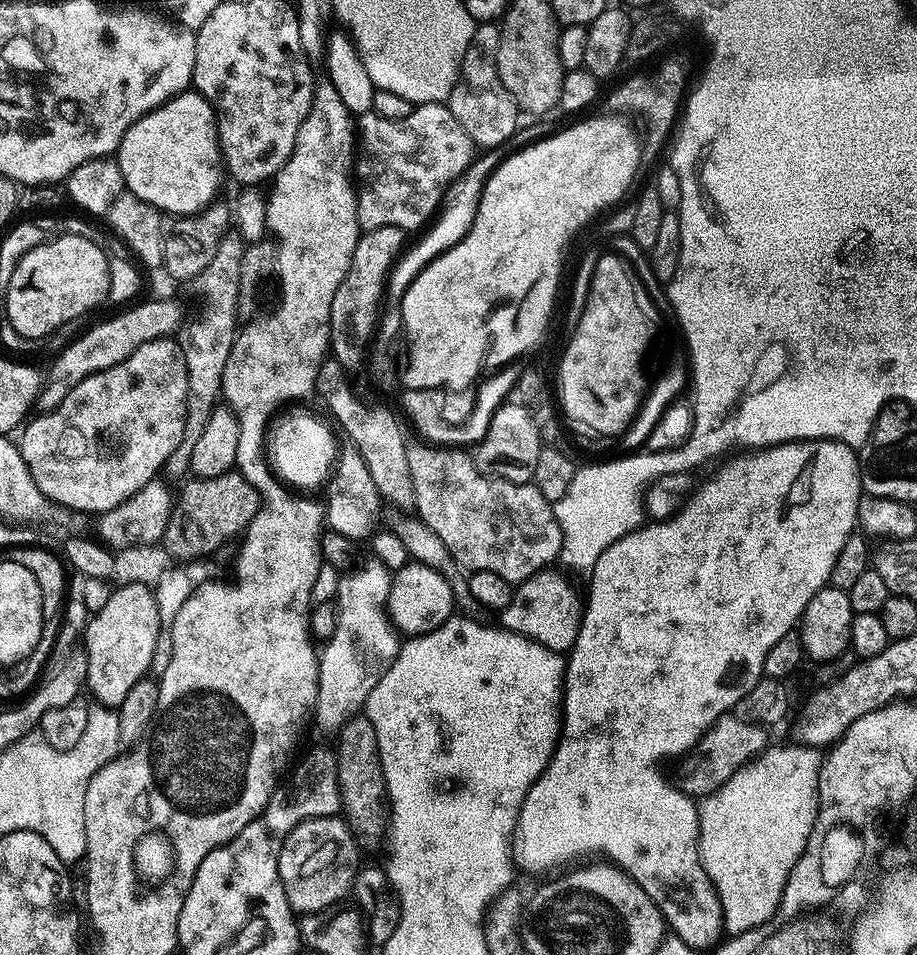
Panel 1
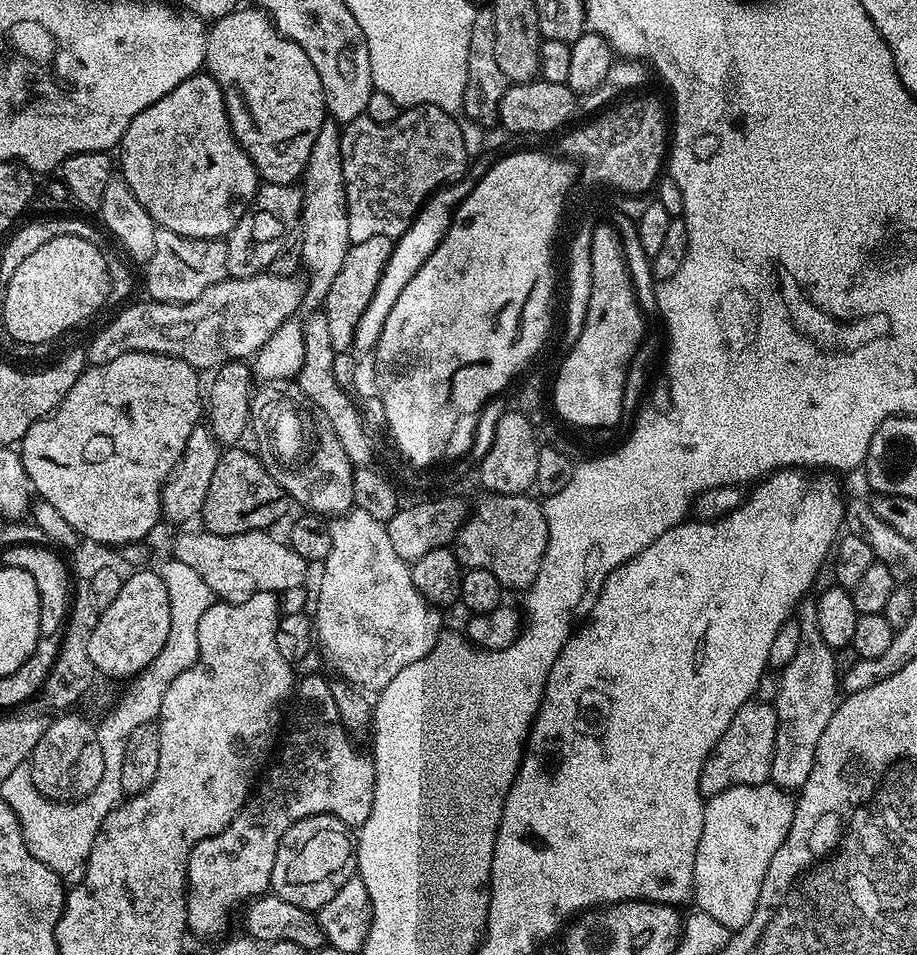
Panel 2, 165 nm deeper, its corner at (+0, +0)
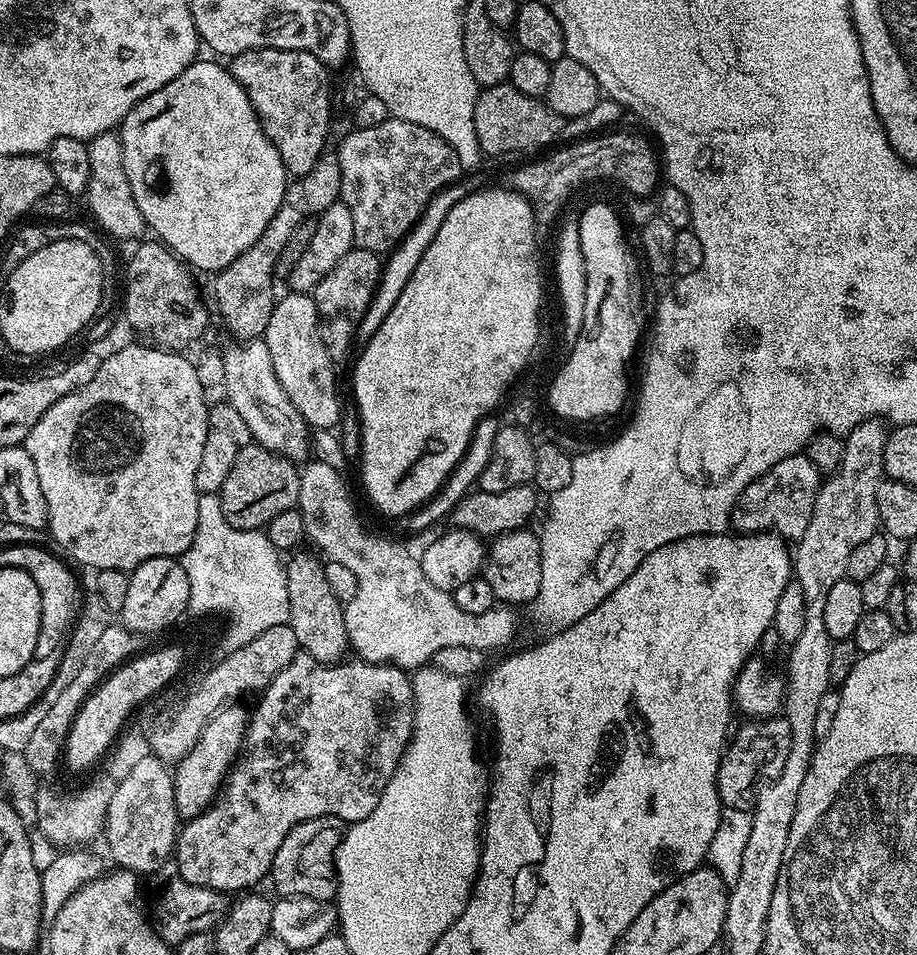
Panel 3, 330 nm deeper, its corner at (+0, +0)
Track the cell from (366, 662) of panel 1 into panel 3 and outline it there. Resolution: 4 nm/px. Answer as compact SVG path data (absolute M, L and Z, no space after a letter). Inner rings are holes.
M317 462L305 463L300 472L298 507L304 519L307 539L313 540L328 560L342 562L342 566L354 570L358 590L354 598L350 598L344 604L344 617L348 643L351 651L359 659L371 664L392 664L396 668L419 670L429 662L435 661L438 650L446 650L446 646L470 646L488 654L491 653L491 648L504 648L515 638L516 616L511 607L497 606L486 610L486 614L466 614L466 610L461 610L458 602L454 602L452 593L438 590L438 586L434 586L430 578L426 578L415 555L411 556L398 541L387 540L386 537L371 532L360 521L342 477L344 476L339 471L331 469L330 466Z

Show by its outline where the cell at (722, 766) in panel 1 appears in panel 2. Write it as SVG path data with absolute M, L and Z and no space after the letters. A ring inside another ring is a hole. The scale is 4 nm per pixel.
M771 703L743 704L734 714L727 727L727 733L718 738L714 750L708 755L708 761L702 766L700 775L700 794L707 798L722 794L734 786L754 786L769 783L772 775L772 759L776 753L776 735L778 718Z

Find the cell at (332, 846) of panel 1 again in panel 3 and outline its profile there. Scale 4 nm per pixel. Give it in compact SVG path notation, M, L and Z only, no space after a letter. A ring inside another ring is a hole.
M337 816L310 818L286 838L282 838L282 846L278 846L278 854L274 854L274 862L270 873L270 881L277 888L280 896L304 896L309 902L328 902L336 894L336 851L342 839L342 822Z

